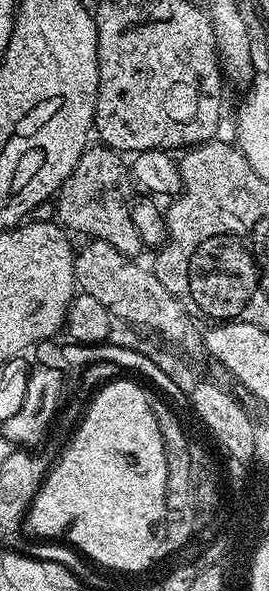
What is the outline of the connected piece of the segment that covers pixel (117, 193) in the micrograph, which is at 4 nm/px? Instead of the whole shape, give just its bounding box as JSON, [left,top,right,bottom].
[54,145,144,256]

